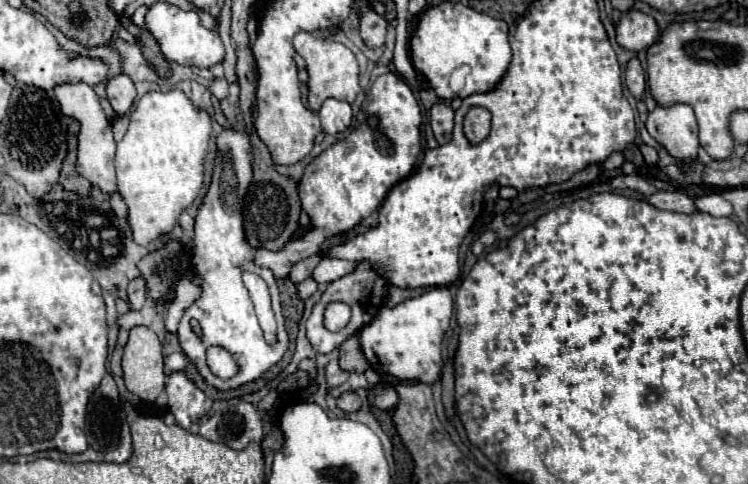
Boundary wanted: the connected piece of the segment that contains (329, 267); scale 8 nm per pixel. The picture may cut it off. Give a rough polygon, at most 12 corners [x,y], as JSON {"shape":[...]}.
{"shape":[[324,258],[312,278],[334,282],[352,272],[356,262]]}

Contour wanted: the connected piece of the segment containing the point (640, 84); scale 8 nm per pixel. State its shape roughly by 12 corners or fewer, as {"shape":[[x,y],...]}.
{"shape":[[634,56],[626,66],[626,86],[640,100],[644,72]]}

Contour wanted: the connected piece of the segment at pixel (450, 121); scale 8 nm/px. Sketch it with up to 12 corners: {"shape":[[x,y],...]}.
{"shape":[[436,104],[432,128],[438,144],[452,138],[454,110]]}

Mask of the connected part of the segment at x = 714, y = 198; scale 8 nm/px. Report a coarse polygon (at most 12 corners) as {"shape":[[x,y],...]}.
{"shape":[[720,194],[694,200],[700,212],[732,216],[732,204]]}

